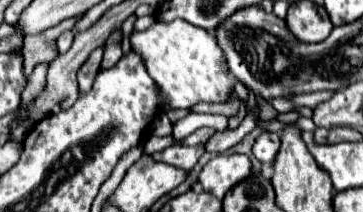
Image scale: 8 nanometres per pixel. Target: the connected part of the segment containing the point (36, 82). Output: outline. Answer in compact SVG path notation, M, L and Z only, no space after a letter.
M37 63L33 73L27 77L27 87L23 89L23 95L21 95L23 107L30 105L35 100L35 95L41 91L41 87L45 87L47 67L49 67L49 63Z

